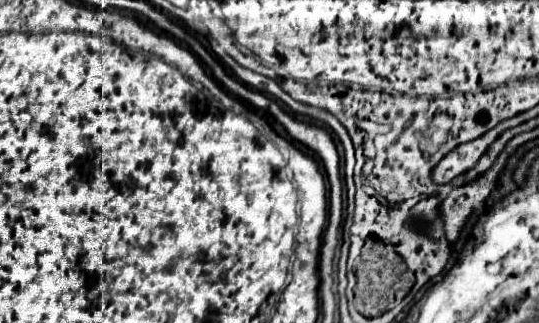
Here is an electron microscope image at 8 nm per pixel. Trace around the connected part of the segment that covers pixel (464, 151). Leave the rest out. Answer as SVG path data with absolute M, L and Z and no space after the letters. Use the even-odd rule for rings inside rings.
M472 139L444 155L444 159L432 169L432 179L436 183L448 183L462 171L470 169L476 161L478 161L478 139Z

